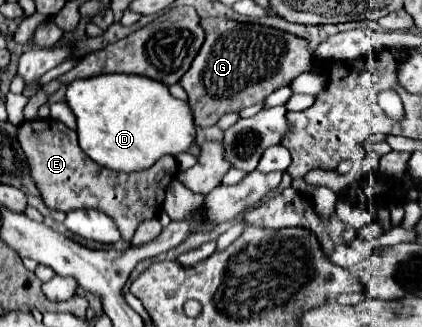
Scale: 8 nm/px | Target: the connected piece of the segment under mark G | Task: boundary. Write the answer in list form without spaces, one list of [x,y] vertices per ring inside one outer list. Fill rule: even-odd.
[[[205,18],[201,26],[207,34],[205,44],[181,78],[195,126],[213,126],[227,112],[239,112],[241,108],[261,104],[271,92],[289,86],[293,78],[307,72],[309,64],[317,64],[305,38],[271,26],[229,18]]]

